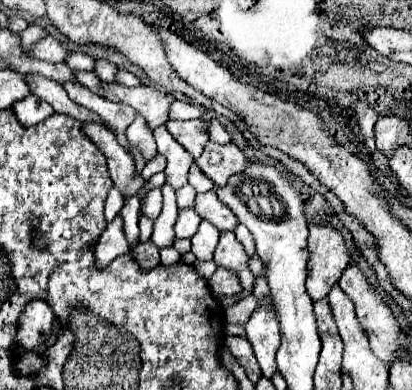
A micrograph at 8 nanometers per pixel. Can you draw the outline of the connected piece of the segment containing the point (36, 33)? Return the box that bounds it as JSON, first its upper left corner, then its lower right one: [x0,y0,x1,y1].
[21,25,47,53]

